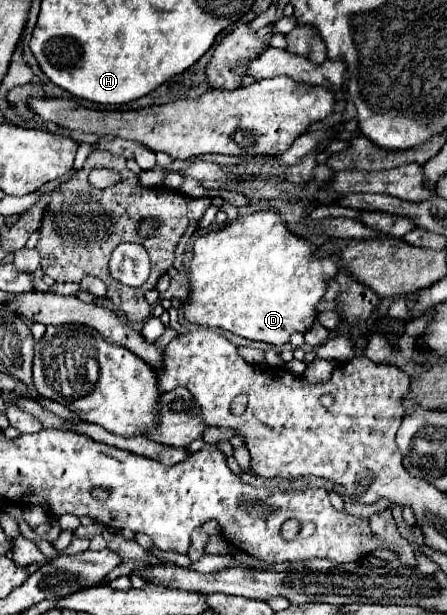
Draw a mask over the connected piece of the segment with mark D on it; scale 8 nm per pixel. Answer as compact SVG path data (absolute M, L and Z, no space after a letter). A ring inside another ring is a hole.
M258 211L230 223L224 229L210 231L196 239L188 265L188 293L184 297L184 317L196 325L220 327L240 337L270 345L286 345L292 333L306 333L316 321L316 303L324 297L326 281L338 273L338 255L314 259L316 247L292 235L274 211Z

